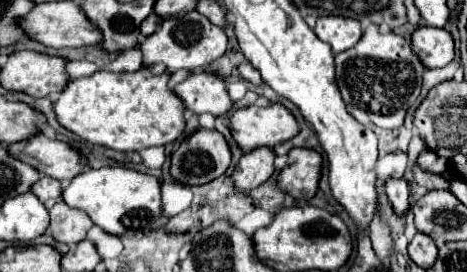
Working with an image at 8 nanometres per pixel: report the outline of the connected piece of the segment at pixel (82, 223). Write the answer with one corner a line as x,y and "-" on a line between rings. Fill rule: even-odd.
57,202
51,210
51,234
57,242
63,244
77,244
81,240
85,240
89,228
93,226
91,218
87,218
87,214
83,214
83,210
75,210
71,206
67,206
65,202

